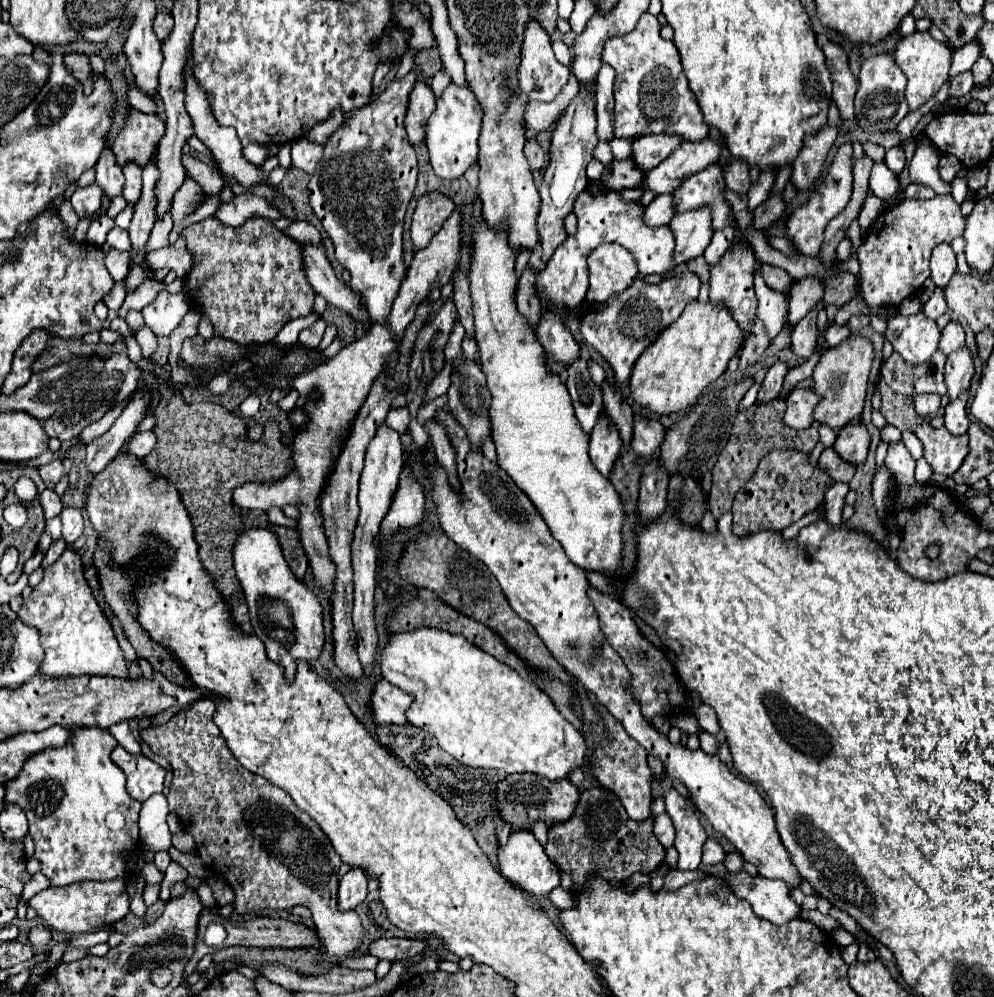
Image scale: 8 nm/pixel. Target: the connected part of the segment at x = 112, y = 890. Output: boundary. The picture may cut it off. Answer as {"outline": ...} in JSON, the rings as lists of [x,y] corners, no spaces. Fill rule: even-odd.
{"outline":[[[115,878],[111,882],[83,882],[69,886],[51,886],[41,890],[29,900],[29,906],[37,910],[37,916],[45,926],[67,934],[83,934],[93,930],[103,930],[123,920],[129,914],[129,894],[123,878]]]}

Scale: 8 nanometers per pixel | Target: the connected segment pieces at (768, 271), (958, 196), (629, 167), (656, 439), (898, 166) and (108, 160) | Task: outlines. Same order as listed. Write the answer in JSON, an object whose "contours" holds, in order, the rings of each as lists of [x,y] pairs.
{"contours":[[[[763,264],[761,272],[763,272],[763,278],[765,278],[767,286],[771,286],[773,290],[777,290],[777,292],[781,292],[781,294],[789,294],[791,286],[795,284],[795,280],[793,280],[785,270],[781,270],[781,268]]],[[[963,172],[963,176],[959,176],[959,180],[955,180],[955,184],[951,184],[953,196],[955,196],[955,202],[957,202],[957,204],[963,204],[965,194],[967,194],[967,182],[965,182],[965,176],[967,176],[967,172]]],[[[633,158],[627,160],[615,160],[613,170],[605,168],[601,182],[609,190],[621,190],[621,188],[641,188],[645,180],[645,172],[635,166]]],[[[639,414],[633,416],[633,438],[631,438],[631,448],[643,456],[651,458],[653,452],[661,446],[665,438],[665,428],[661,426],[659,420],[649,420],[641,418]]],[[[895,146],[895,148],[887,150],[887,152],[885,152],[885,164],[889,166],[891,172],[901,174],[901,170],[905,168],[905,154],[903,154],[903,148],[901,148],[901,146]]],[[[105,148],[101,152],[101,158],[95,166],[97,170],[97,184],[103,188],[105,196],[109,198],[115,198],[123,192],[123,172],[121,172],[121,166],[117,164],[115,160],[115,154],[111,152],[111,148]]]]}

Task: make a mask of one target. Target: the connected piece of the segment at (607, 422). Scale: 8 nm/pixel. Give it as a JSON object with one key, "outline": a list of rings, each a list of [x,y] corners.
{"outline":[[[605,412],[599,414],[597,424],[591,432],[589,456],[591,456],[591,462],[595,464],[595,468],[603,476],[609,476],[609,472],[611,472],[617,456],[619,456],[621,446],[623,446],[623,442],[619,438],[617,426],[611,422],[611,418]]]}

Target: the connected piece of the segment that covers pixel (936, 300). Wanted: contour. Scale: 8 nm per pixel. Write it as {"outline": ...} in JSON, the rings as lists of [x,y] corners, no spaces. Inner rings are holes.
{"outline":[[[935,288],[935,292],[931,294],[931,298],[927,300],[927,304],[923,306],[923,312],[925,312],[931,320],[937,320],[941,314],[947,312],[947,304],[945,304],[945,292],[943,292],[943,288]]]}

